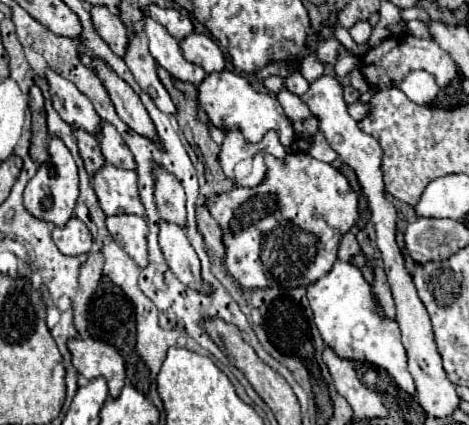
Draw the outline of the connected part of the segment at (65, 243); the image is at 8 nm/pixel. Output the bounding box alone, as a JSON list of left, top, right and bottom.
[51,217,91,255]

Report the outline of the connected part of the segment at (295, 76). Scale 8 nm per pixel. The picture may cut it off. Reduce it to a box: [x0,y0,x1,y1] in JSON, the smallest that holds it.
[285,71,309,95]

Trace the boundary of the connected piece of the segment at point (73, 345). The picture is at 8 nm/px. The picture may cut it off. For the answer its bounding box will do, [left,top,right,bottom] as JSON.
[67,337,125,397]

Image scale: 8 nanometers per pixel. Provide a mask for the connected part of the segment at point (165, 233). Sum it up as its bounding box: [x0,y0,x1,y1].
[159,221,211,295]

